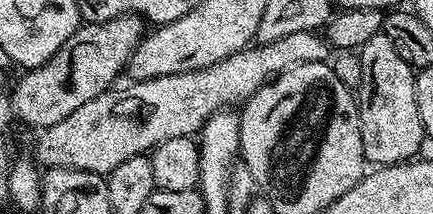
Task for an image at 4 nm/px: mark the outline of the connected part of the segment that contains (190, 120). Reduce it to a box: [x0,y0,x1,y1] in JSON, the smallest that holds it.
[33,31,333,176]

